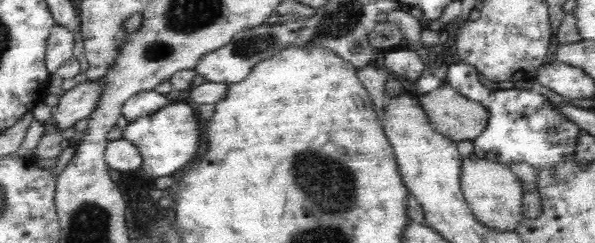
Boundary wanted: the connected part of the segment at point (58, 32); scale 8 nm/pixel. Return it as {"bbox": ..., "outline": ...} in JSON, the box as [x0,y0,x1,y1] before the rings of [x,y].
{"bbox":[44,25,75,76],"outline":[[[58,25],[52,27],[45,47],[44,66],[48,76],[57,74],[60,67],[73,58],[75,39],[72,34],[61,29]]]}

